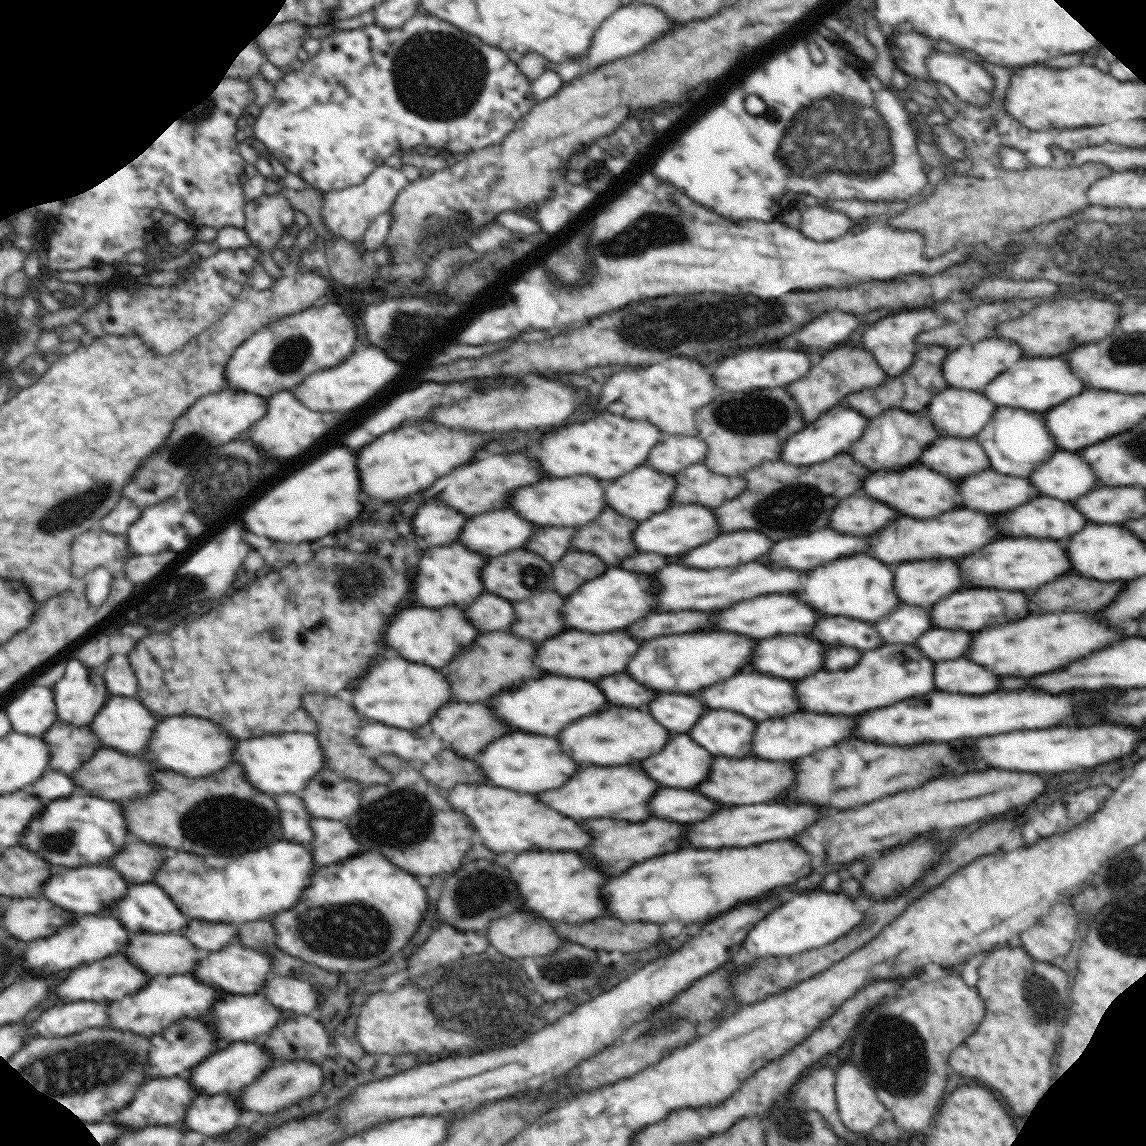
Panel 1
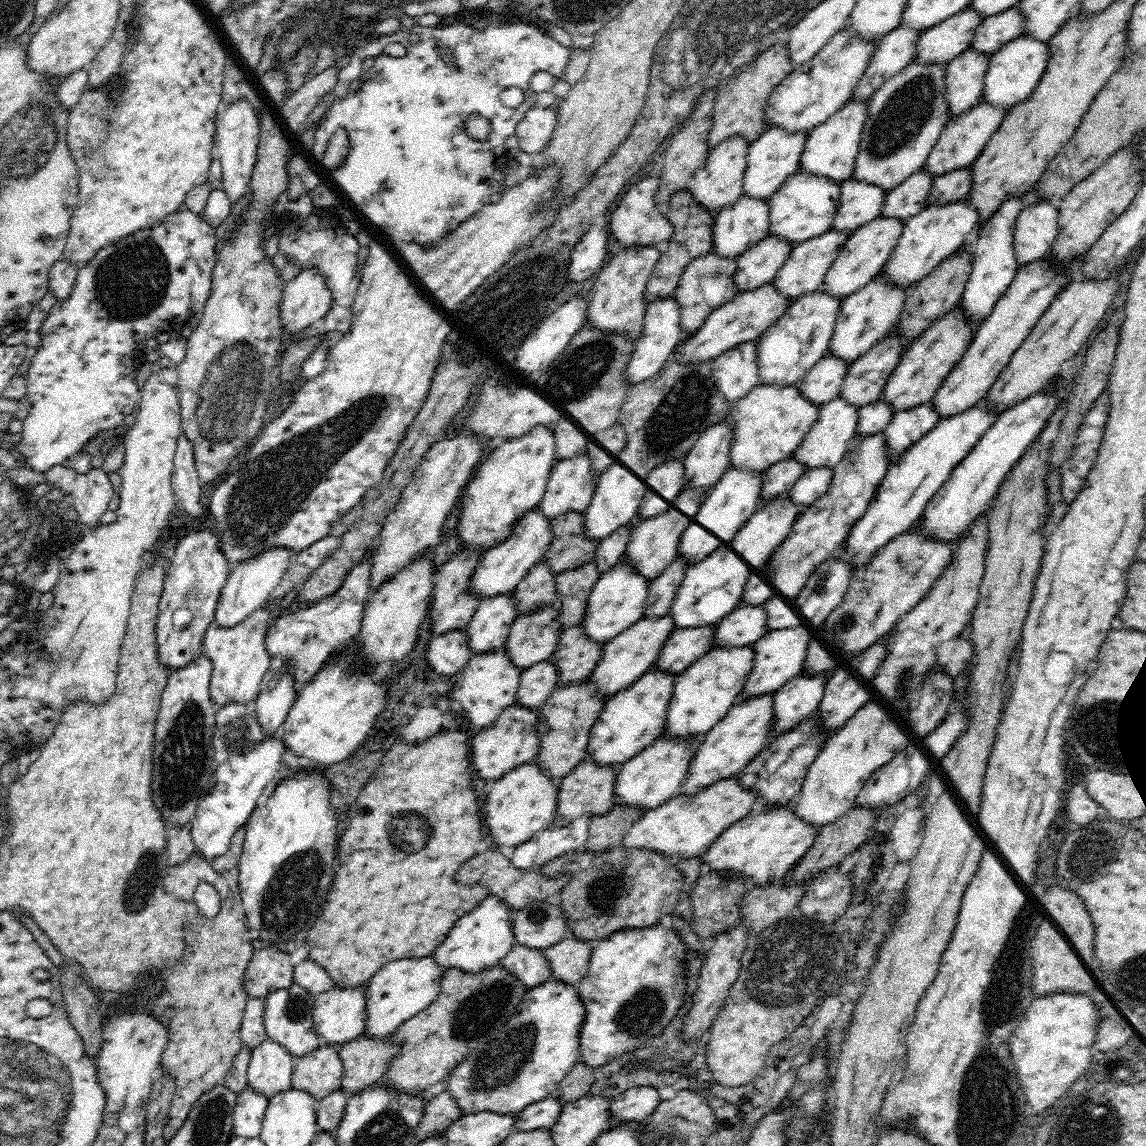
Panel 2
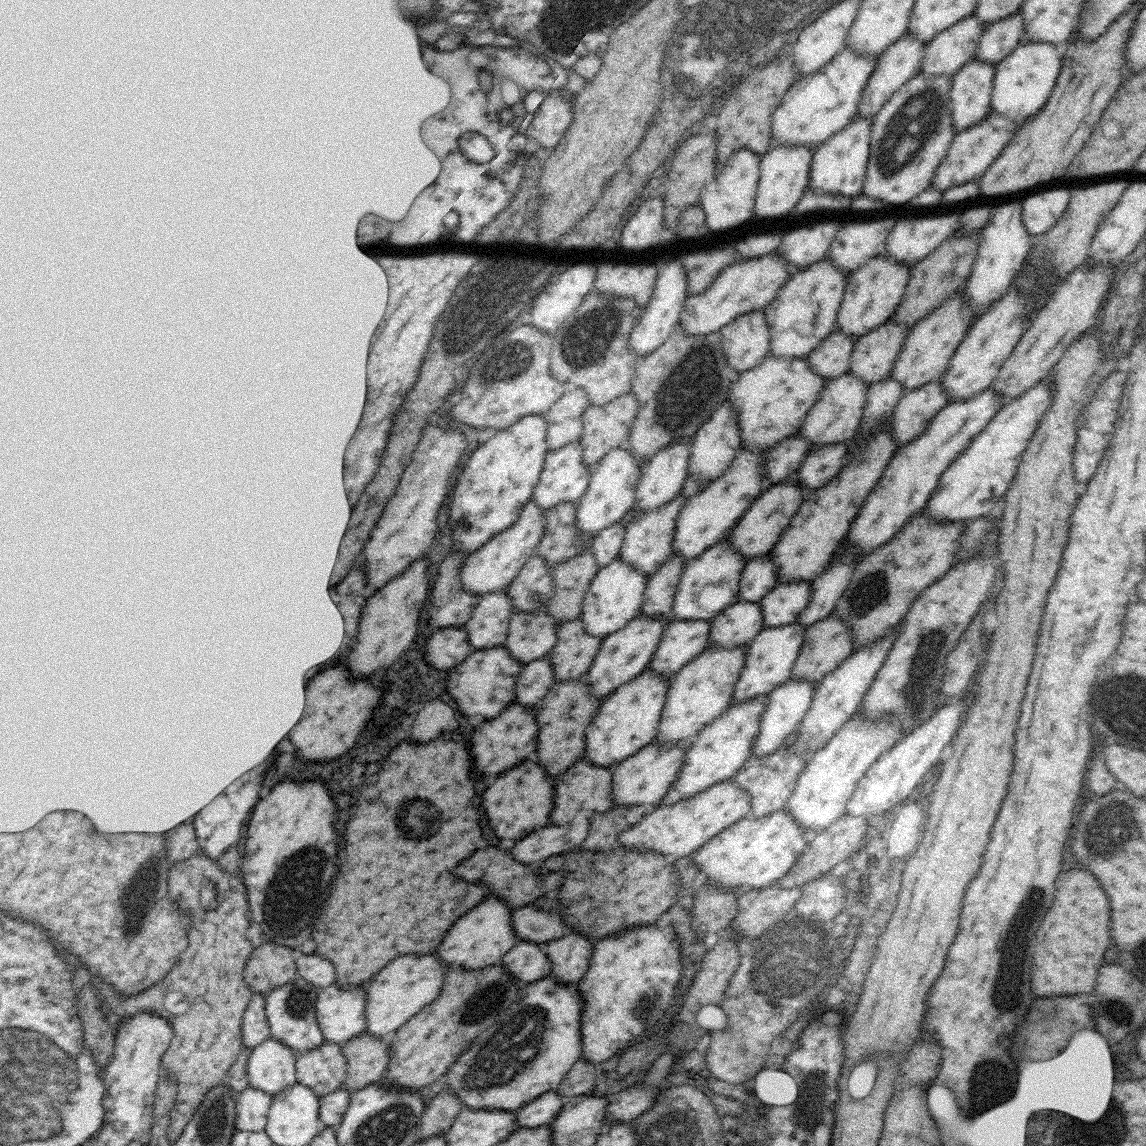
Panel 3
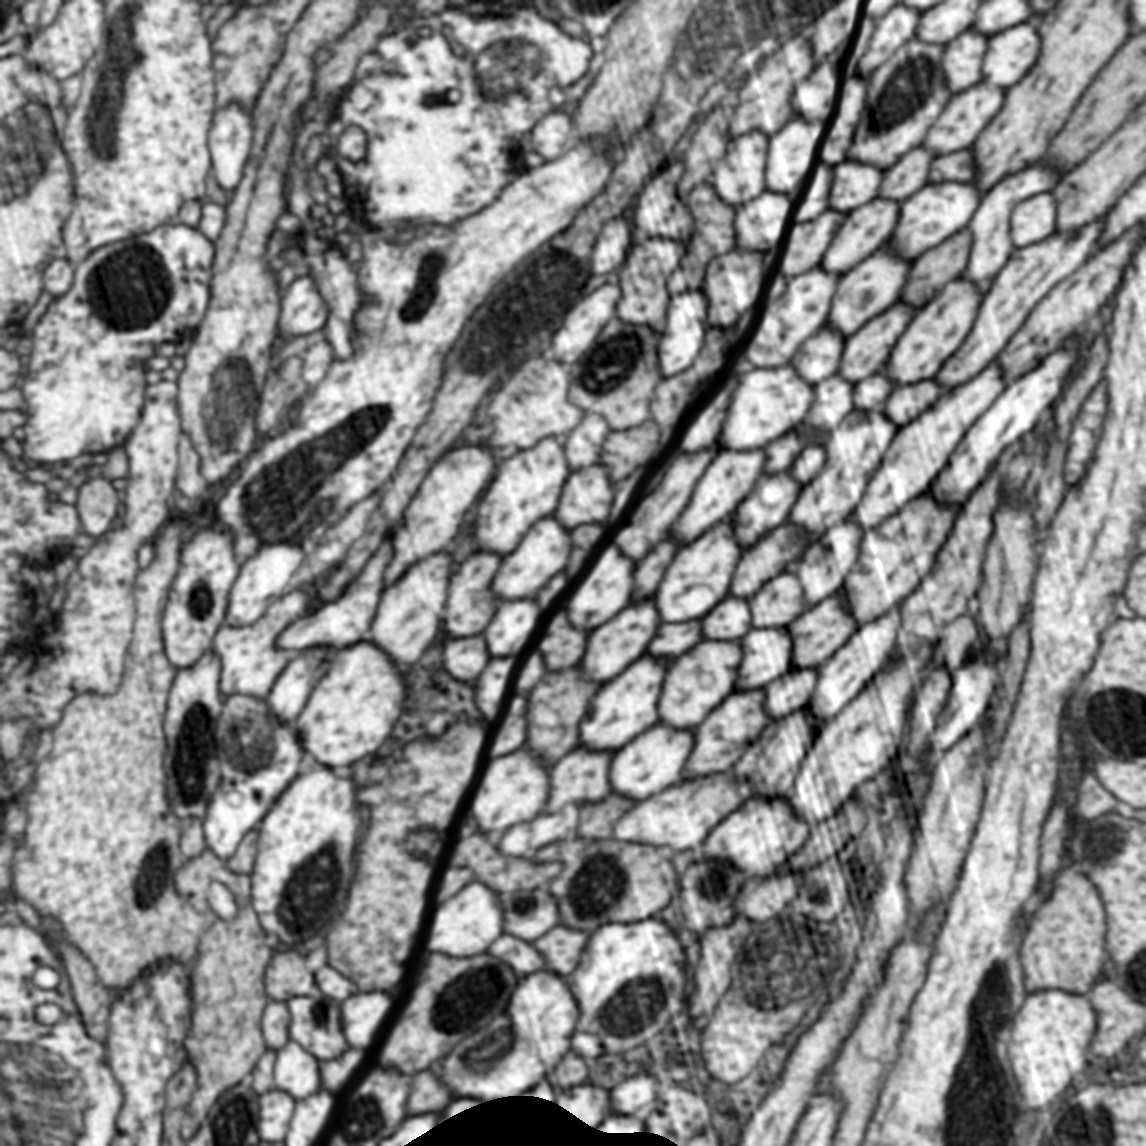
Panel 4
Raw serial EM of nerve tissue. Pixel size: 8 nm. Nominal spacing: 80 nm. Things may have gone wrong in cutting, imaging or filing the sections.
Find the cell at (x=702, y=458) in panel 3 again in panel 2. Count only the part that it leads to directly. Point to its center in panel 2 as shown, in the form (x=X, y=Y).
(x=708, y=461)

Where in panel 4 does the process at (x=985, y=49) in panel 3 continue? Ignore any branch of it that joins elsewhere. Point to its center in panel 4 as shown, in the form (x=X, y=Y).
(x=999, y=13)

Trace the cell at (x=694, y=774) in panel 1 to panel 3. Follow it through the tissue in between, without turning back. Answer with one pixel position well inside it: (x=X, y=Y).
(x=771, y=657)

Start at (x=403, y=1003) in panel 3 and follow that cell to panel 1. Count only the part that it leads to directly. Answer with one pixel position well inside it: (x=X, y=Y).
(x=193, y=748)

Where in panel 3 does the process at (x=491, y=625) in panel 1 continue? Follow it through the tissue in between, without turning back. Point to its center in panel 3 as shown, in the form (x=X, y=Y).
(x=535, y=681)

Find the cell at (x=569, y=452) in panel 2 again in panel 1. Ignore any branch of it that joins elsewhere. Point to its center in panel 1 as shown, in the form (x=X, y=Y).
(x=673, y=455)

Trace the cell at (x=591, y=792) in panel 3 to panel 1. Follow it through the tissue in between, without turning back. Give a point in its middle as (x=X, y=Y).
(x=468, y=730)

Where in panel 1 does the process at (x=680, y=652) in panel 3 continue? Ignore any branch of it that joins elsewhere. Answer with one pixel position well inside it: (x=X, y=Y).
(x=621, y=689)

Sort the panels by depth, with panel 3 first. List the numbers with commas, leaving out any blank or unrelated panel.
3, 2, 4, 1

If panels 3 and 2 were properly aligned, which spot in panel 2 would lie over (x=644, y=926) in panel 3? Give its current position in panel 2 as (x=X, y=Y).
(x=638, y=936)

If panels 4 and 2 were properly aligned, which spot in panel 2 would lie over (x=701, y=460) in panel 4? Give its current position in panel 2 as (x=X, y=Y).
(x=715, y=475)

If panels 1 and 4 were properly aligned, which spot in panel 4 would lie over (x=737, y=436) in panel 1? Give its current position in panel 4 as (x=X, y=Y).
(x=623, y=382)

